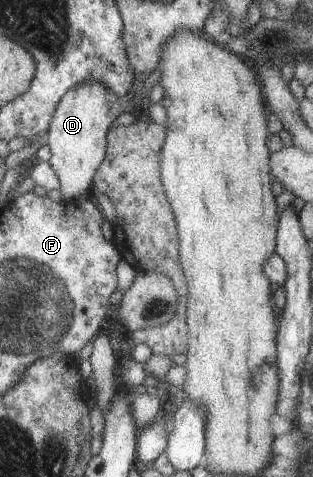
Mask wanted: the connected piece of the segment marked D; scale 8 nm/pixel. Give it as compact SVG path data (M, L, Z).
M83 83L67 91L58 102L52 114L48 131L44 135L43 143L48 146L51 153L48 163L52 166L56 178L58 178L60 184L58 190L62 194L64 202L75 201L80 196L92 193L92 178L106 154L107 131L111 128L112 122L126 111L127 102L130 98L130 94L126 94L124 97L115 96L99 83Z

